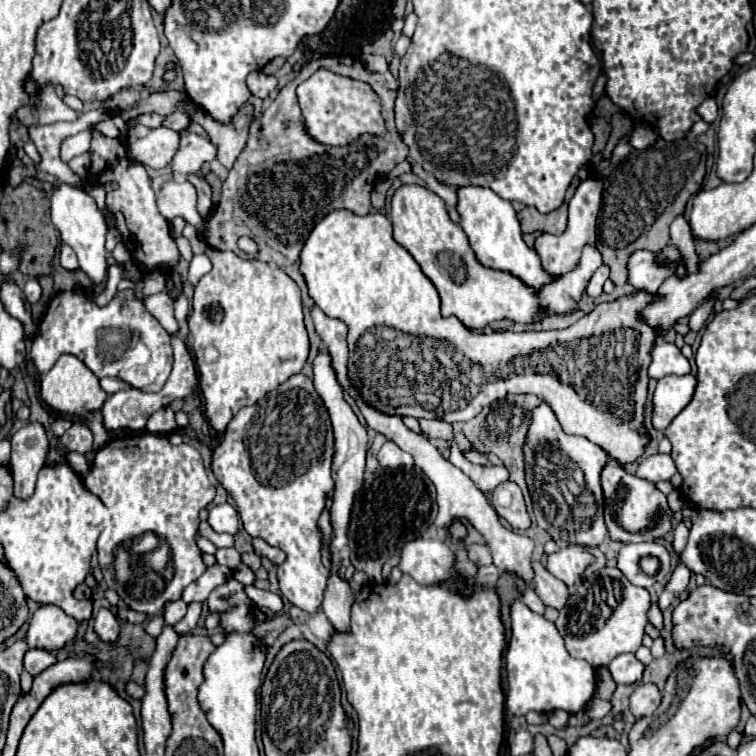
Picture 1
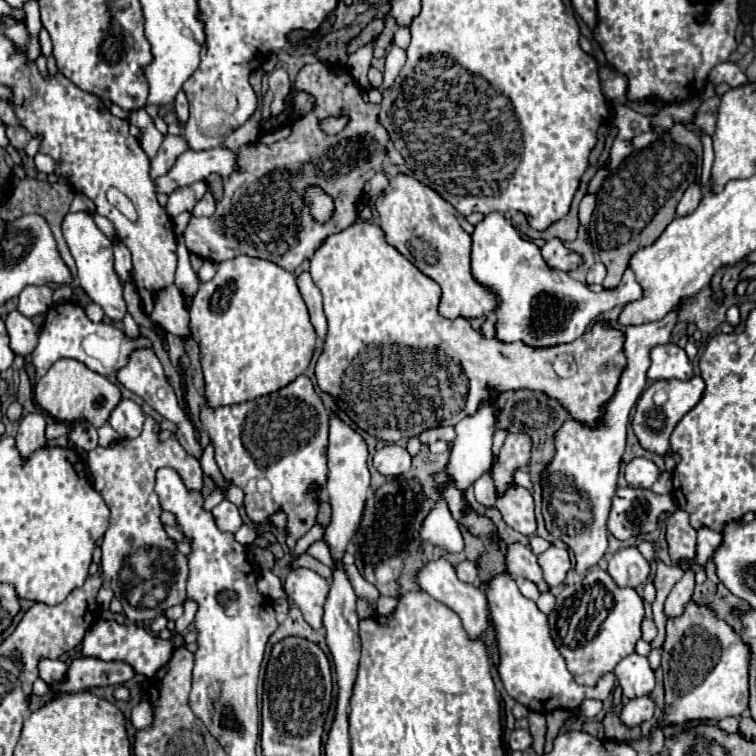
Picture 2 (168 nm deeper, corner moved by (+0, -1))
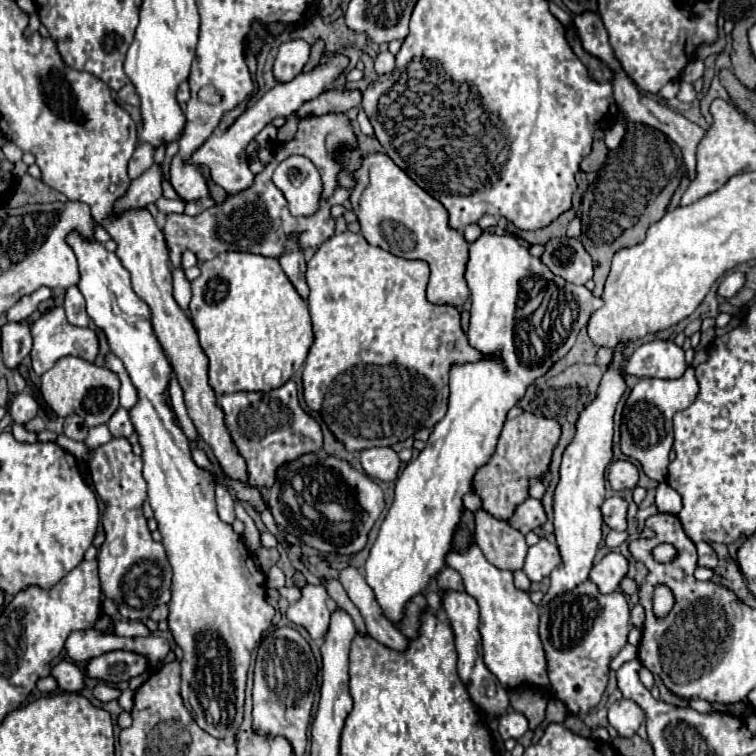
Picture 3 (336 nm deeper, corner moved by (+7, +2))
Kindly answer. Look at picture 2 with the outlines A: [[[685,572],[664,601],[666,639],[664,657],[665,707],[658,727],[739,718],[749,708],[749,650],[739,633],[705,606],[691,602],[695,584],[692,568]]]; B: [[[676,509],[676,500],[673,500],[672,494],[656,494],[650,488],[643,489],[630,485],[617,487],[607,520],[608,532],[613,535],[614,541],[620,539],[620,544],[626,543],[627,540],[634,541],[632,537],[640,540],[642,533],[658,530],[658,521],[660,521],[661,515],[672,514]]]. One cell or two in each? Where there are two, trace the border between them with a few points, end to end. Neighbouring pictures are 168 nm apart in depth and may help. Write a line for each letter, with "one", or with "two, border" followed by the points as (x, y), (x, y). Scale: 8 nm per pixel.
A: two, border (690, 602), (686, 605), (682, 614), (675, 618), (667, 618)
B: one

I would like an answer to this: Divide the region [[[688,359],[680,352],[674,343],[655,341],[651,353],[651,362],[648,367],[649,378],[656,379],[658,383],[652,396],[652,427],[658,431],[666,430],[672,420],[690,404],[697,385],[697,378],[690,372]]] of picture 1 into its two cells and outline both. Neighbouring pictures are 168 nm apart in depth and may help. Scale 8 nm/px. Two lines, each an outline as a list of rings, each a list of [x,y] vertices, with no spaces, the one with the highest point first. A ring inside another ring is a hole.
[[[655,341],[648,367],[648,376],[656,380],[668,375],[684,376],[691,374],[688,359],[680,352],[674,343]]]
[[[692,374],[668,375],[657,381],[652,396],[651,421],[653,429],[664,431],[692,401],[697,378]]]

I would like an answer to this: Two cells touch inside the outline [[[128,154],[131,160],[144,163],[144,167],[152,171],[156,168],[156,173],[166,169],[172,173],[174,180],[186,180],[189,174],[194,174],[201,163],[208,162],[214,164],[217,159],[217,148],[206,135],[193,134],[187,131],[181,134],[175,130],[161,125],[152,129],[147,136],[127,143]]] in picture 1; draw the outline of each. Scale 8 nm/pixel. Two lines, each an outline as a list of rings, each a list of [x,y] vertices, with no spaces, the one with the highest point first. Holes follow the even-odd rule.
[[[161,125],[152,129],[147,136],[127,143],[131,160],[144,163],[144,167],[156,173],[169,167],[173,155],[177,152],[181,133]]]
[[[187,131],[181,134],[177,152],[169,162],[168,170],[172,173],[174,180],[186,180],[189,174],[194,174],[200,167],[201,163],[208,162],[214,164],[217,159],[217,148],[206,135],[193,134]]]

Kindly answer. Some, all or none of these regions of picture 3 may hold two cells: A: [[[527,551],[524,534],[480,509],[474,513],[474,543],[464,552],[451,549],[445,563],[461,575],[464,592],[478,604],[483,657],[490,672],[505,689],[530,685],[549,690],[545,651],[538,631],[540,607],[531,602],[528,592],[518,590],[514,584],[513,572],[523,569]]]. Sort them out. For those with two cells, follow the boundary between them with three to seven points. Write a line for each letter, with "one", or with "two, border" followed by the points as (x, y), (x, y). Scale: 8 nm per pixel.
A: two, border (473, 543), (491, 563), (499, 568), (509, 569), (512, 572)

